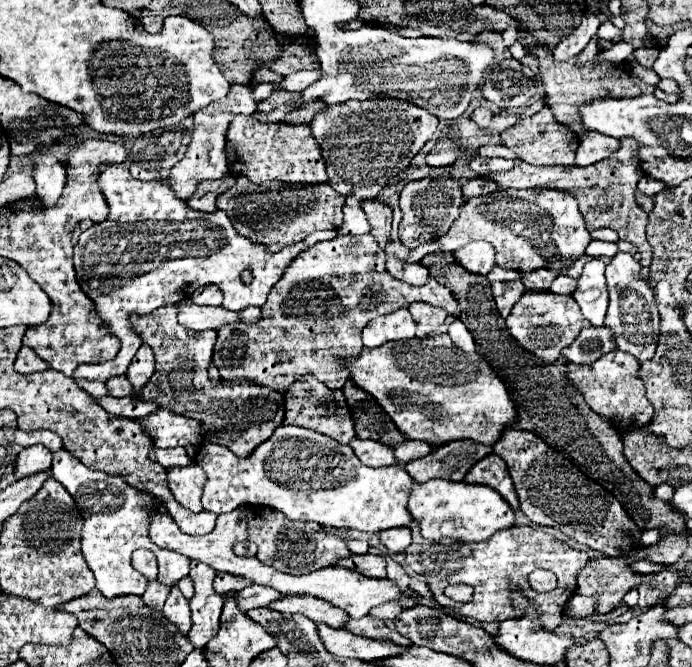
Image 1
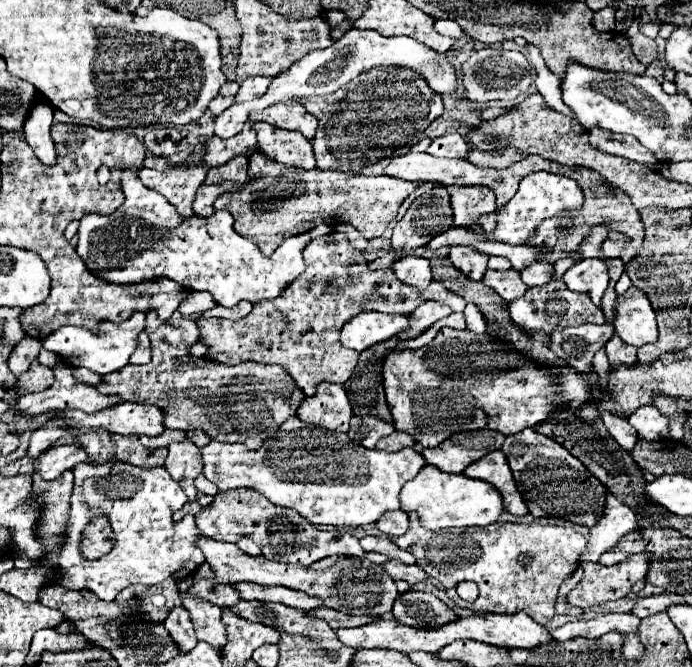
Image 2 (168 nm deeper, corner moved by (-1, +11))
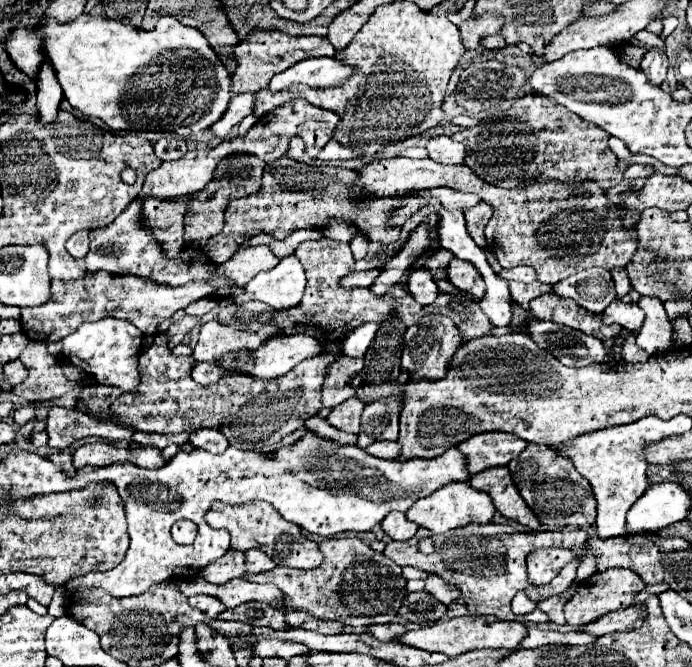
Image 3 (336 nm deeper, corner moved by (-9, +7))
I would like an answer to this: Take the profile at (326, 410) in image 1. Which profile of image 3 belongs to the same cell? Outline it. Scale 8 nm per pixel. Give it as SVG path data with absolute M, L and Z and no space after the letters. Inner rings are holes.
M352 397L352 399L346 399L344 403L336 405L326 419L336 429L342 429L348 433L358 433L362 409L364 409L364 403L358 397Z

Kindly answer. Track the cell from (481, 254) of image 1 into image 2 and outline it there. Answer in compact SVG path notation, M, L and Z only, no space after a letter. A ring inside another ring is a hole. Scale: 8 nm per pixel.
M456 245L450 247L448 259L452 261L452 265L456 269L460 269L464 275L468 275L470 279L478 281L484 277L486 269L488 269L488 255L468 247L468 245Z

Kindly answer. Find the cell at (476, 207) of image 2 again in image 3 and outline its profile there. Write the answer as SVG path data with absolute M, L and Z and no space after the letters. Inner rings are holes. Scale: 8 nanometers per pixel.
M480 201L476 207L470 207L464 211L466 215L466 227L470 237L476 241L478 247L486 247L486 237L484 237L484 227L492 217L492 207L488 207L488 203Z

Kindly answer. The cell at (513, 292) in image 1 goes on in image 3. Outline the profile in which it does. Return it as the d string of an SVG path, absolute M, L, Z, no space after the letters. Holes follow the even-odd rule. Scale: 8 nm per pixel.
M510 281L510 289L512 289L512 299L522 307L522 309L528 309L530 301L544 295L544 293L550 293L550 285L544 285L540 281L532 281L532 283L516 283L516 281Z

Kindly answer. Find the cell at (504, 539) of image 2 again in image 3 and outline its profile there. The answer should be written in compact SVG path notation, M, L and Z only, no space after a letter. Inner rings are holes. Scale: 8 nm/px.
M419 528L417 534L408 541L388 541L384 555L392 559L400 567L418 567L424 571L430 571L456 589L462 591L462 599L466 601L466 607L472 615L482 615L482 617L496 617L500 621L532 621L532 623L546 623L548 615L544 611L532 611L528 615L514 615L510 609L510 601L518 591L524 591L534 603L540 603L552 595L560 595L566 591L574 579L576 579L576 569L578 561L568 563L558 577L552 579L548 585L532 585L528 581L526 573L526 555L538 547L566 547L576 553L582 553L582 545L586 541L586 531L584 529L572 529L572 531L546 531L546 533L518 533L510 537L472 537L468 543L460 545L450 545L442 547L442 535L432 535L436 543L436 551L432 555L424 555L416 549L416 543L422 538Z

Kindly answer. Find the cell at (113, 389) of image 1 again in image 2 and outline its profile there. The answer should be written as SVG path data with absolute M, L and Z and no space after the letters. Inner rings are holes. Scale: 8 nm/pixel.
M148 311L146 313L146 333L150 337L150 345L152 345L152 361L148 365L131 365L128 363L122 369L108 373L102 377L100 385L96 389L100 389L100 393L108 395L108 393L118 393L124 401L134 401L134 403L146 403L146 405L156 405L160 409L164 409L164 421L166 421L166 429L182 429L182 431L190 431L190 429L200 429L204 433L218 433L218 435L208 435L210 439L216 439L216 441L224 441L224 443L244 443L248 445L250 449L260 449L262 443L266 439L270 439L276 429L296 413L300 401L304 399L304 393L298 391L296 383L288 377L288 373L278 367L278 365L260 365L260 363L254 363L254 361L246 361L246 363L238 363L238 365L224 365L224 363L218 363L218 361L210 361L210 359L204 359L204 357L192 357L190 351L188 351L188 345L192 347L194 343L200 341L200 331L198 331L198 325L192 321L192 319L184 319L184 317L172 317L168 321L162 321L158 319L156 311Z

